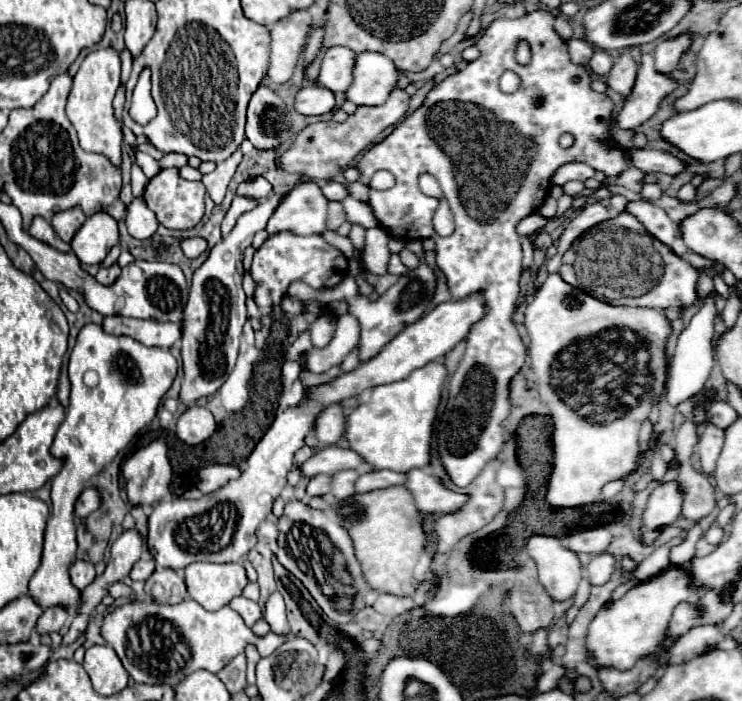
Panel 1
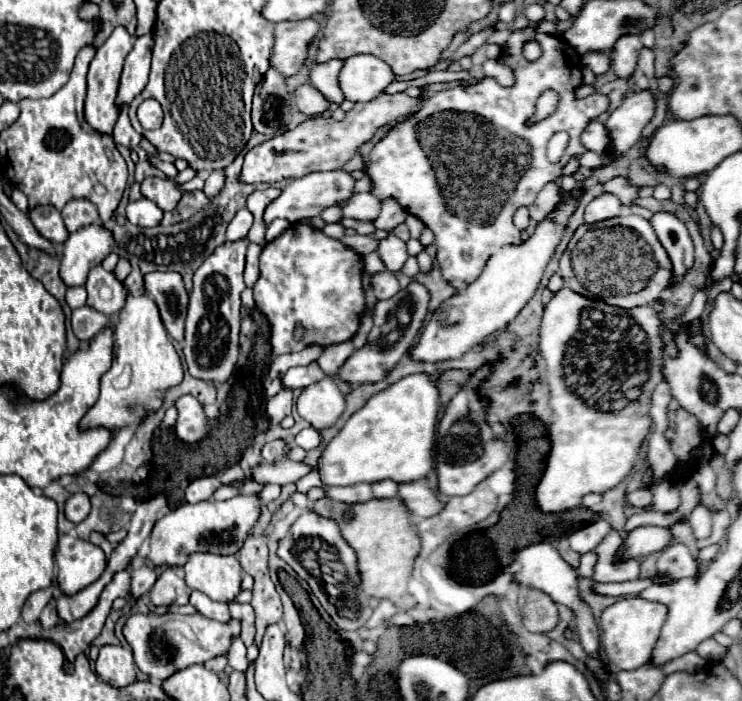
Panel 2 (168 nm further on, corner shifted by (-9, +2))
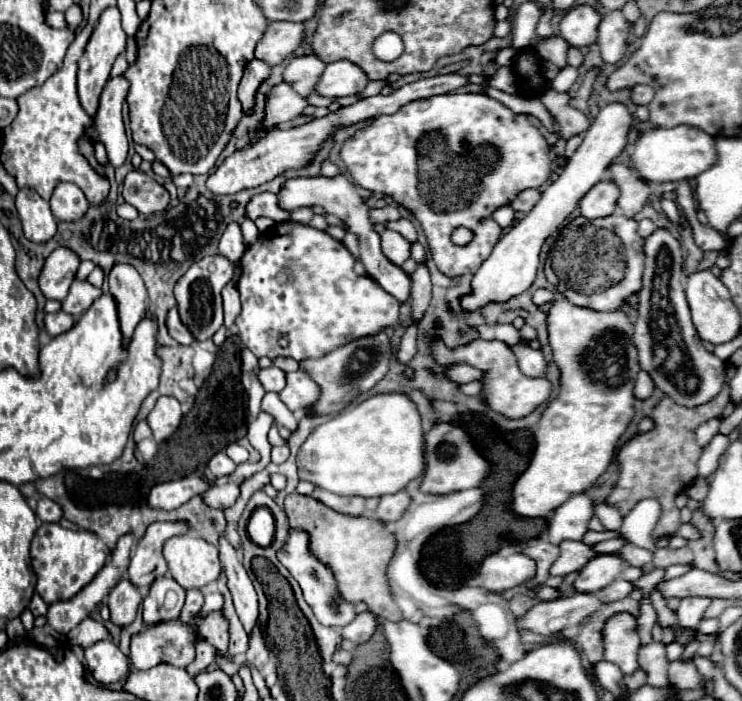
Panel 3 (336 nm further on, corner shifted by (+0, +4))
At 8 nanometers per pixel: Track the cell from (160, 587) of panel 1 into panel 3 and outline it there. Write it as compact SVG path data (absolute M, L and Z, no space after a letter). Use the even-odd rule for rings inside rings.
M167 577L153 581L147 597L143 599L143 623L157 625L163 621L173 621L179 617L185 603L185 589Z

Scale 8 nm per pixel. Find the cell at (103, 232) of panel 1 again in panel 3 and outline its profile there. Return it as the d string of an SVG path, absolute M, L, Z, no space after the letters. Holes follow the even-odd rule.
M55 249L47 257L39 275L39 289L45 299L63 301L63 297L69 293L77 267L79 257L75 257L75 253L71 253L69 249Z

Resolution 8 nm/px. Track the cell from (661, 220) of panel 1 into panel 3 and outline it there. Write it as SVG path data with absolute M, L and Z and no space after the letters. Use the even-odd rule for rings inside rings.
M657 229L649 239L645 239L643 253L643 287L637 293L639 317L633 323L633 345L639 353L639 367L645 369L653 377L655 387L659 387L675 403L683 407L699 407L719 393L725 365L701 345L701 339L691 325L691 313L681 285L683 257L679 241L667 229Z

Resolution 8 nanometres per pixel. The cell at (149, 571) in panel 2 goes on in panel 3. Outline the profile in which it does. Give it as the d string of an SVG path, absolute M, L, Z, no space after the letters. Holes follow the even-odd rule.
M127 579L115 585L107 595L107 607L111 611L111 623L117 627L127 627L133 623L141 603L141 593Z

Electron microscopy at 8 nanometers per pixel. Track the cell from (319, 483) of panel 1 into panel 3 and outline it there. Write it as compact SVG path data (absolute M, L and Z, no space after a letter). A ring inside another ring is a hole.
M403 393L373 395L319 425L297 453L299 479L345 497L383 497L405 489L425 469L421 417Z

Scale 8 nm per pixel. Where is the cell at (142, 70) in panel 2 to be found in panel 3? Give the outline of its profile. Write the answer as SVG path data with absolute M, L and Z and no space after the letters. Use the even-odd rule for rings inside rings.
M121 75L111 79L99 99L99 109L93 117L93 125L85 129L85 137L91 143L103 143L107 149L107 157L113 167L123 165L127 159L127 137L121 117L121 105L127 97L127 79Z

